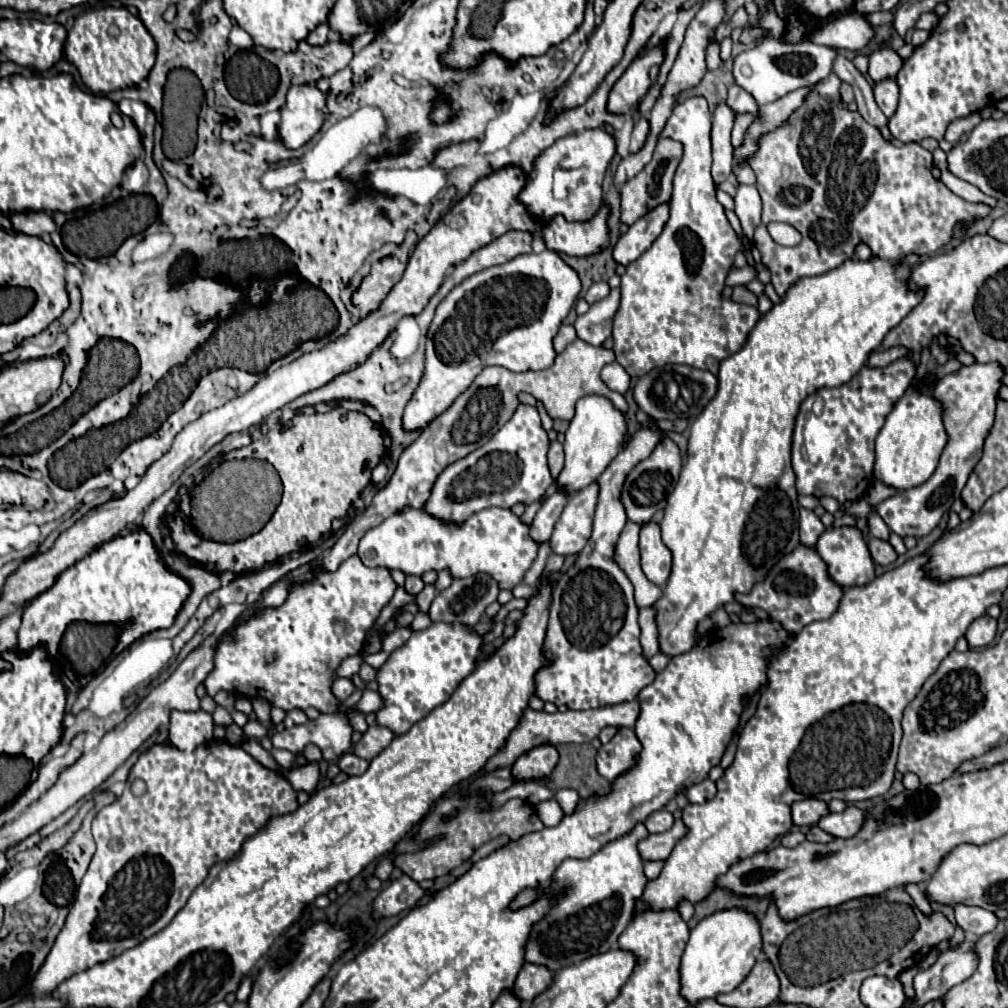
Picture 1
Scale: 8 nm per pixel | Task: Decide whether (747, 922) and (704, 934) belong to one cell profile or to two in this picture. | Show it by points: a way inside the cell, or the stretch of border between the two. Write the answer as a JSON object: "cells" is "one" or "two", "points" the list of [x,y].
{"cells":"one","points":[[727,931]]}

